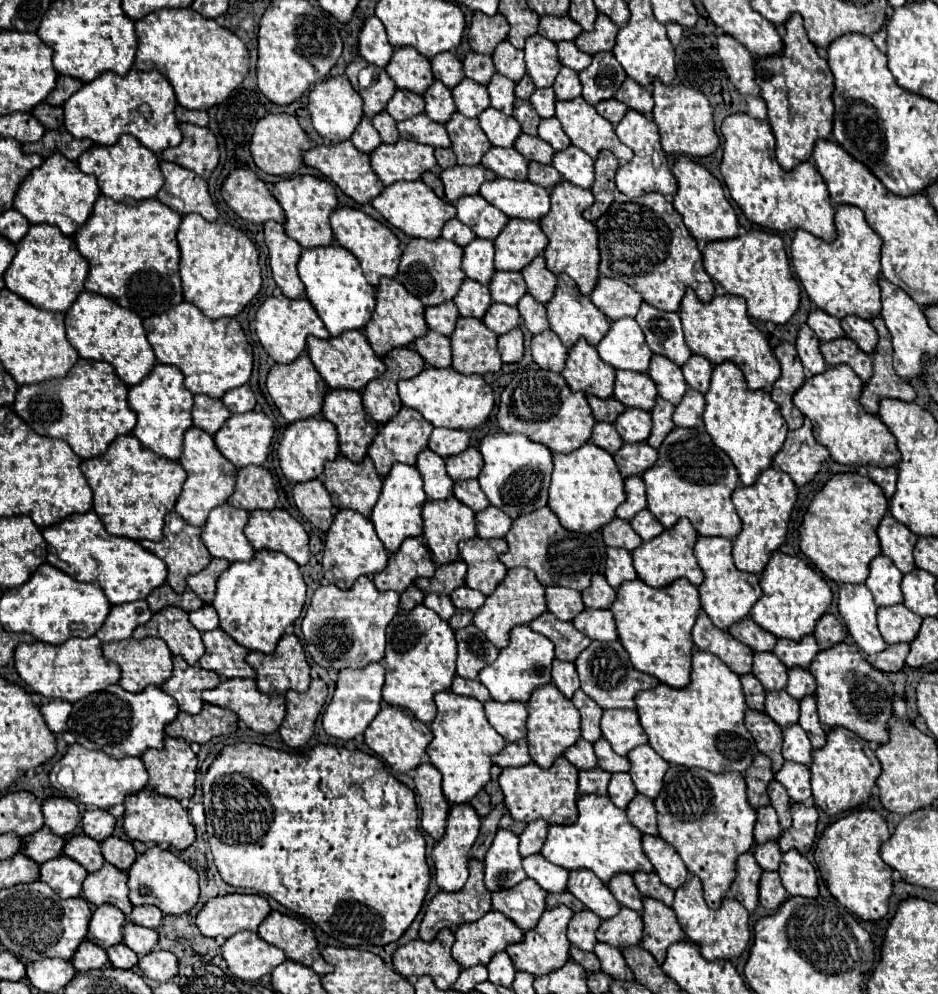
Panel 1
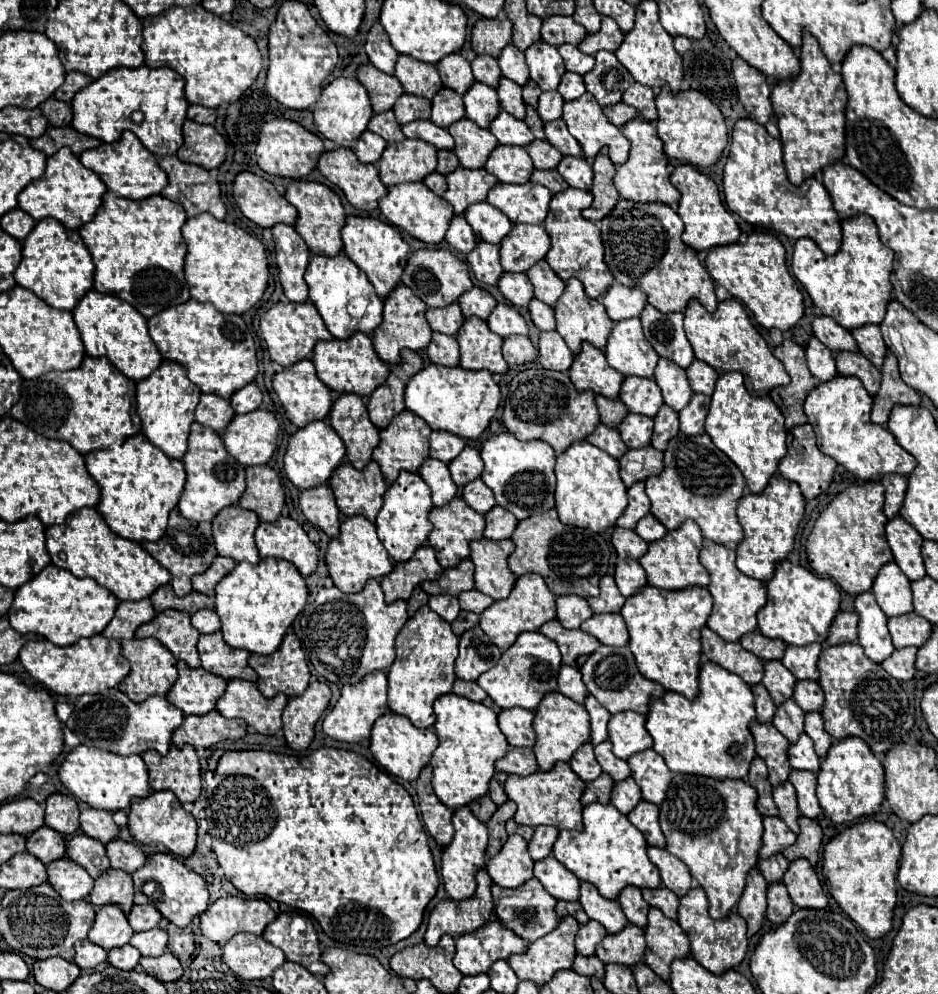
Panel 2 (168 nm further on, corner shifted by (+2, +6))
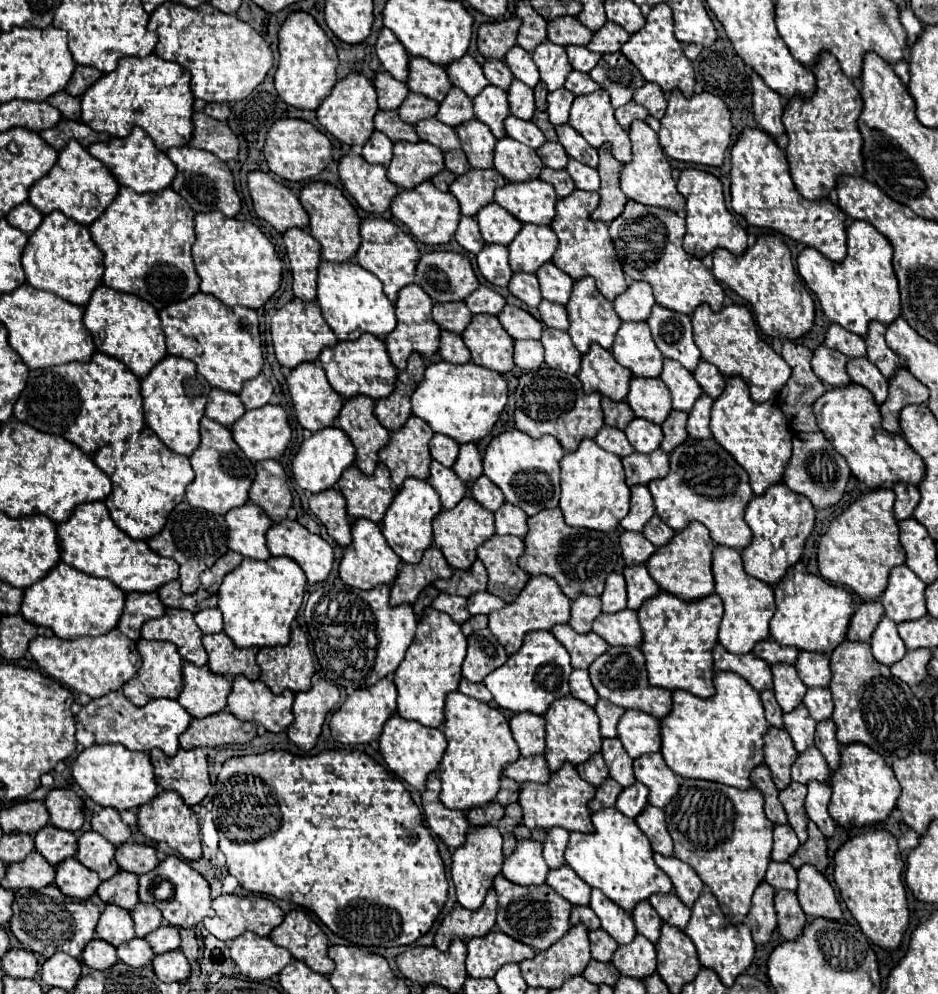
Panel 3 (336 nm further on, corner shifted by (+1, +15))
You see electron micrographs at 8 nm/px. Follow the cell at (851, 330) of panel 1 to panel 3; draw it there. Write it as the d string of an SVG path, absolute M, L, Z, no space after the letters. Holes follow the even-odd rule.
M872 321L870 323L870 331L866 335L866 347L868 347L868 359L888 379L898 369L906 367L906 359L898 357L898 353L892 353L892 349L884 341L884 333L886 333L886 325L882 325L878 321Z

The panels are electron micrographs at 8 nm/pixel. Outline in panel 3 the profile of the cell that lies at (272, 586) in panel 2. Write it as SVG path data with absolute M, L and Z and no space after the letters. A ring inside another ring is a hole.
M270 557L268 561L256 561L256 559L242 559L242 563L230 571L218 591L218 609L224 613L224 633L232 639L236 647L274 647L274 645L286 645L290 637L292 621L298 615L298 609L302 605L306 589L306 577L304 571L288 557Z

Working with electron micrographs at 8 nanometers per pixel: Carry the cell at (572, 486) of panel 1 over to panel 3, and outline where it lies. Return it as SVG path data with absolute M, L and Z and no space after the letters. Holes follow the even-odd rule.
M584 439L574 453L564 455L560 467L562 467L560 509L564 513L566 523L572 527L614 531L626 517L630 503L630 487L624 481L620 457L600 449L594 439Z

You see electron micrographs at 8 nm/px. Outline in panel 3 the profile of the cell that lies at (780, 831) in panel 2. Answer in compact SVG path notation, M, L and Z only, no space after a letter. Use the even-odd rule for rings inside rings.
M776 825L774 827L774 849L772 859L778 863L786 863L800 847L800 841L790 825Z

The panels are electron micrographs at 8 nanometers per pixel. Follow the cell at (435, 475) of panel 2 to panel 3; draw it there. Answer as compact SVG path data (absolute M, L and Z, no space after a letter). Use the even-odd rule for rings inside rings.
M432 461L432 465L430 465L428 483L440 495L444 509L456 507L462 501L462 497L466 495L466 485L458 479L458 475L452 469L442 469L442 465L438 461Z

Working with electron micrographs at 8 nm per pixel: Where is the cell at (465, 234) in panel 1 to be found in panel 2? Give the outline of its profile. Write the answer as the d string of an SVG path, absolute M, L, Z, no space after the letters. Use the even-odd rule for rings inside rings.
M455 216L455 218L449 222L449 230L447 230L445 240L447 240L457 252L467 254L467 252L475 246L477 236L473 234L471 226L467 224L467 220L465 220L463 216Z

